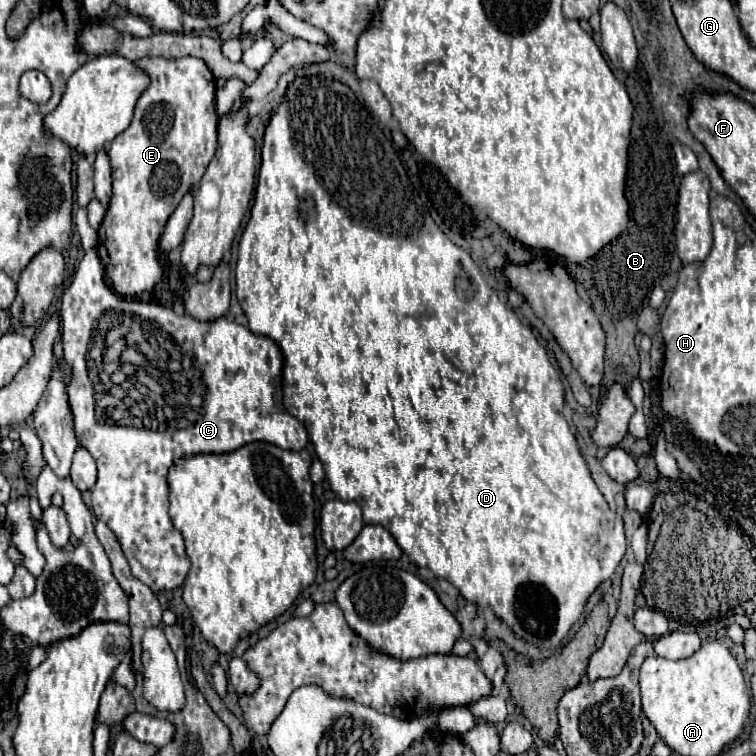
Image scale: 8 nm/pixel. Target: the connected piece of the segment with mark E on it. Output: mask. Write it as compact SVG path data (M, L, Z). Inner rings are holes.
M185 56L179 60L143 58L137 60L135 66L147 72L149 86L135 104L135 116L131 120L131 126L111 142L107 152L111 160L113 198L101 222L97 244L97 252L107 270L107 276L113 282L115 292L125 298L133 298L141 292L153 290L153 286L161 280L163 272L157 262L159 236L167 224L167 218L173 214L181 198L187 194L189 186L199 184L201 176L207 170L207 164L215 156L219 120L215 112L215 76L203 64L203 60L193 56Z

